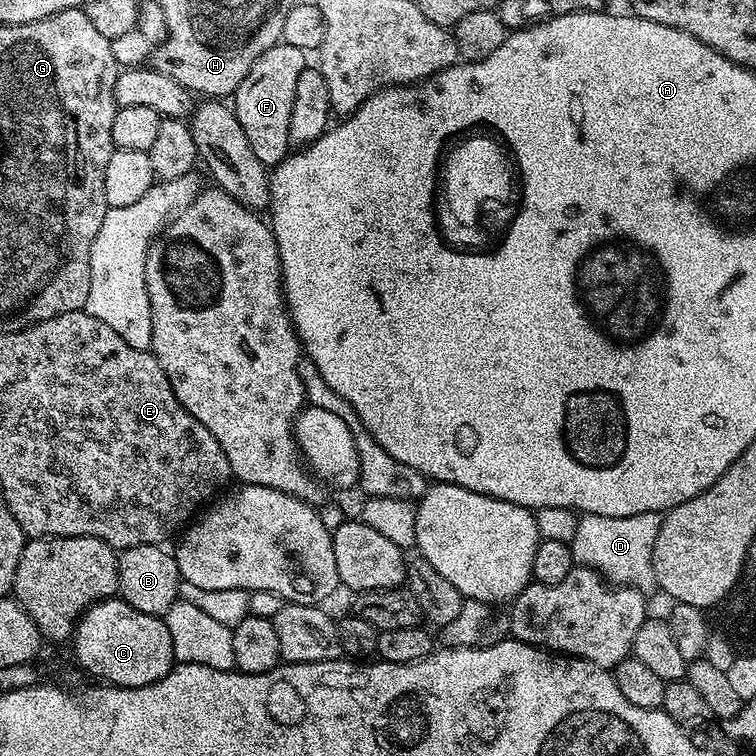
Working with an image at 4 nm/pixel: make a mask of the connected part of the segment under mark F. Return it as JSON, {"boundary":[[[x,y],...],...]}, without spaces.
{"boundary":[[[281,42],[270,46],[270,50],[266,50],[266,54],[262,54],[262,58],[254,62],[254,66],[250,66],[246,78],[242,78],[242,82],[236,87],[234,93],[236,117],[242,130],[246,130],[246,142],[250,142],[250,150],[254,150],[258,162],[262,162],[265,166],[281,164],[285,156],[289,155],[290,110],[294,106],[294,89],[298,83],[298,74],[302,74],[305,66],[306,54],[298,50],[298,46],[290,46]]]}

